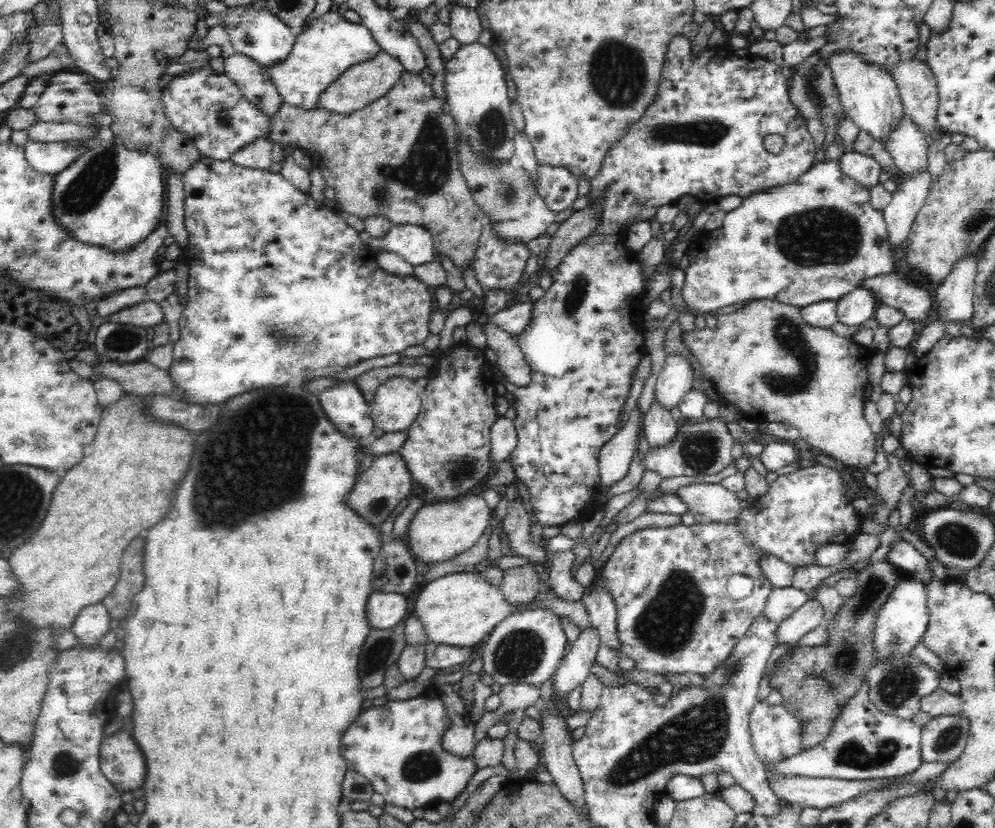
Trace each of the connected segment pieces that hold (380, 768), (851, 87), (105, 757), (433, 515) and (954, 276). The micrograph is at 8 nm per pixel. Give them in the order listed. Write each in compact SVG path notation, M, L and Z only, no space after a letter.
M428 690L428 694L410 700L389 700L384 706L372 706L360 713L360 716L348 727L342 738L342 755L346 760L347 769L365 776L373 790L382 794L386 801L408 810L414 808L430 808L440 804L444 798L456 798L464 788L475 770L476 762L472 756L460 759L452 755L444 746L442 738L450 728L442 699L436 698L436 690Z
M851 51L832 54L829 67L845 115L856 124L858 130L886 149L894 128L904 120L904 107L892 74L864 62L859 54L852 54Z
M124 732L105 736L100 743L99 766L102 774L122 793L142 786L146 774L138 746Z
M468 496L456 502L444 502L436 506L418 509L406 532L410 551L422 566L431 562L447 561L470 548L482 536L489 523L491 509L480 496Z
M968 253L967 256L960 257L958 261L952 265L951 273L944 278L942 284L936 288L936 298L934 302L938 302L938 318L940 320L966 320L973 313L973 296L975 283L977 278L977 262L979 260L978 253Z

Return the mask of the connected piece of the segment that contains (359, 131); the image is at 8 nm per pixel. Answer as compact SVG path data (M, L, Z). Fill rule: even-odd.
M403 71L400 73L398 80L392 85L392 88L388 92L376 99L372 104L365 106L362 110L357 110L348 115L332 114L331 111L310 109L304 110L302 107L293 107L288 103L282 101L272 118L272 130L269 132L269 139L273 143L280 143L290 145L296 149L301 149L307 152L311 157L313 168L320 170L327 181L327 187L334 188L337 199L340 201L342 211L348 212L352 215L356 215L360 219L368 220L377 217L386 218L388 221L393 222L394 225L422 225L424 228L430 231L433 238L436 253L444 253L448 255L452 262L459 266L459 270L463 272L464 265L471 264L473 254L475 253L477 242L479 240L480 233L483 230L483 224L489 220L482 210L474 201L472 191L468 182L465 181L464 174L461 173L460 157L458 154L458 135L457 128L451 114L448 111L447 104L440 100L440 97L436 97L432 84L424 82L420 73L411 73Z

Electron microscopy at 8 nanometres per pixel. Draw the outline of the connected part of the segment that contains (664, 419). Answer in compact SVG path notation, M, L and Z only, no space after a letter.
M652 402L651 407L643 421L643 434L652 450L662 450L676 440L679 422L674 422L671 412L664 410L659 402Z

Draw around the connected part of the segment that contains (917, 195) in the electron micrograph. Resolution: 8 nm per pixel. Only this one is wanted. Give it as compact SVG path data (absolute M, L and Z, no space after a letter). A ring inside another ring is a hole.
M928 171L914 177L903 176L897 183L898 188L893 192L890 205L883 211L885 227L893 250L908 240L912 224L916 221L931 190Z

